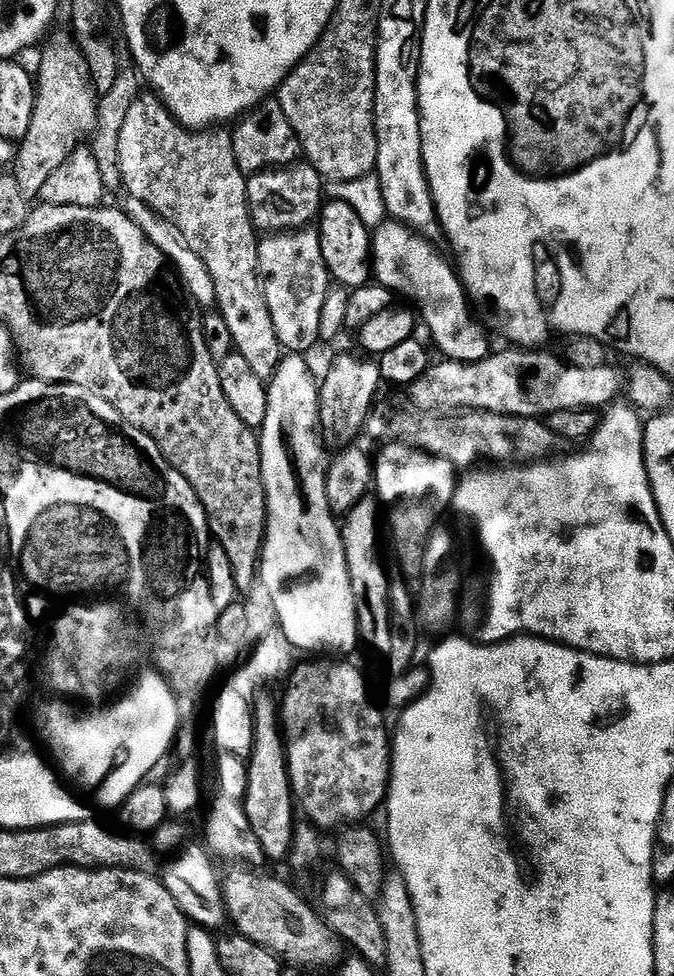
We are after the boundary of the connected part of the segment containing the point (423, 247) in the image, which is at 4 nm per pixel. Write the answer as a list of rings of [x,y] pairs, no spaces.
[[[395,218],[386,219],[371,233],[371,275],[381,284],[381,289],[409,296],[424,311],[423,327],[424,324],[428,327],[433,342],[440,347],[441,357],[463,364],[485,360],[490,354],[488,332],[472,313],[473,305],[460,283],[457,269],[449,261],[448,265],[430,244],[407,224]]]

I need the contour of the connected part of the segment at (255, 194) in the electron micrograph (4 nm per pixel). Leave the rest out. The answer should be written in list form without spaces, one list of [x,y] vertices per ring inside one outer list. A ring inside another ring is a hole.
[[[307,162],[267,168],[248,177],[248,209],[252,225],[260,234],[279,234],[311,225],[319,217],[325,200],[325,177]]]

